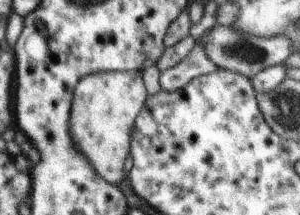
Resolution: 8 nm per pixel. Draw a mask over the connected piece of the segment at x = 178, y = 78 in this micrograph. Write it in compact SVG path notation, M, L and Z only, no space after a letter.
M203 36L196 40L193 50L182 62L161 72L159 81L162 91L180 90L187 82L200 75L214 72L218 67L205 56Z

